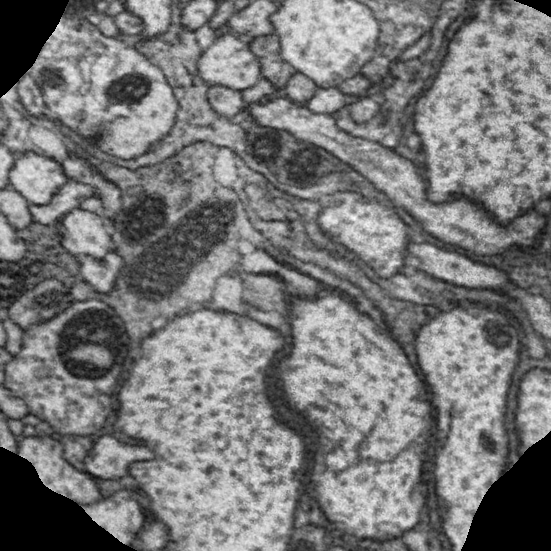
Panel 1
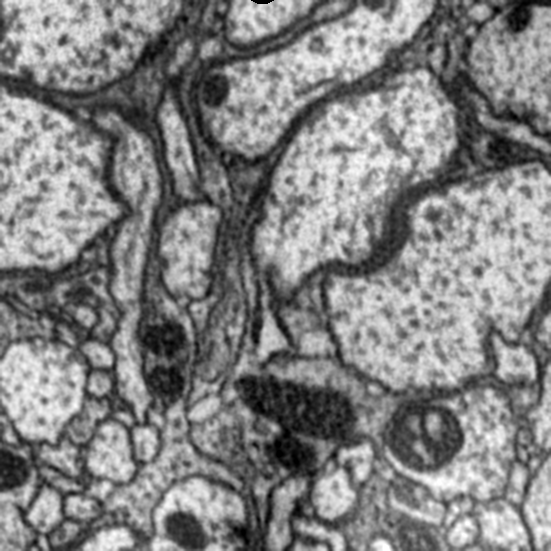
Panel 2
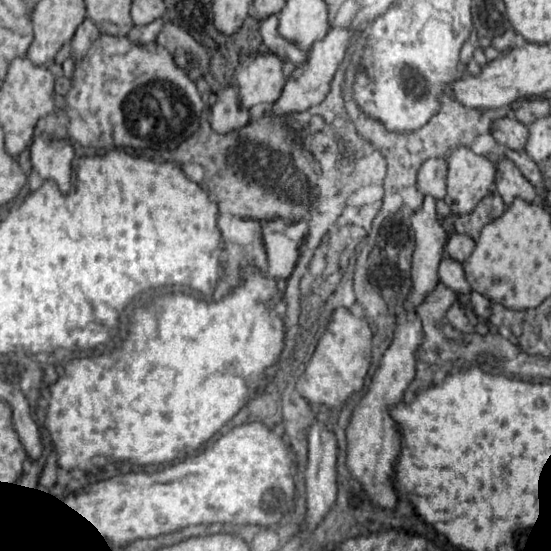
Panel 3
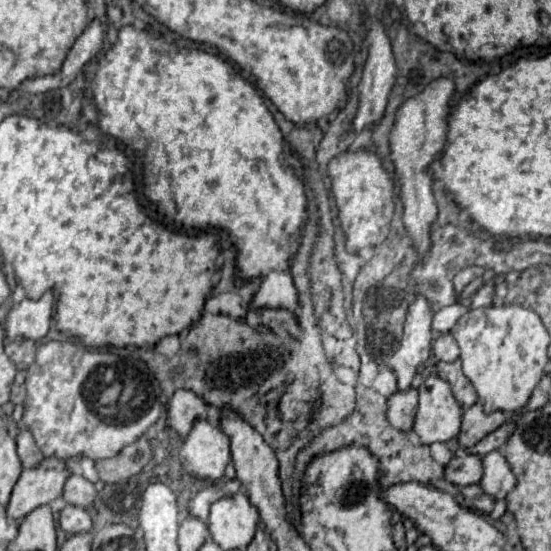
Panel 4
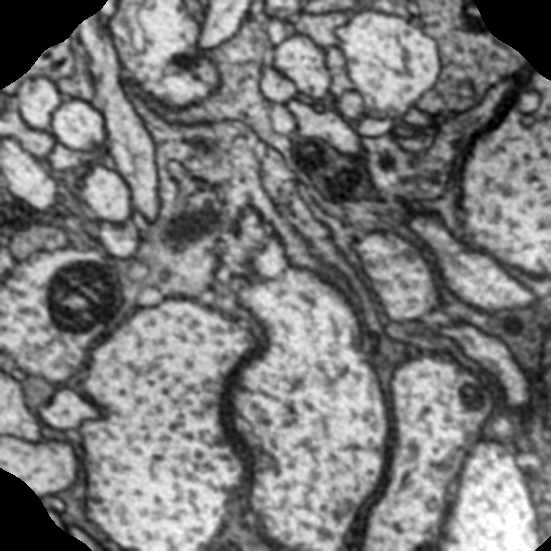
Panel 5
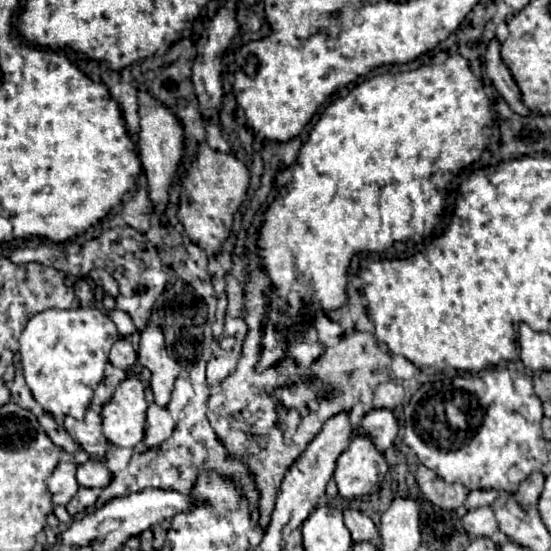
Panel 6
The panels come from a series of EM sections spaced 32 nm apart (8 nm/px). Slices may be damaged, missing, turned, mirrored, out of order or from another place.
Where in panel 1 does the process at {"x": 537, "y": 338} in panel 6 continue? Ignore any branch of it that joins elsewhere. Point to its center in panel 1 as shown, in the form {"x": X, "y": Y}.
{"x": 107, "y": 459}

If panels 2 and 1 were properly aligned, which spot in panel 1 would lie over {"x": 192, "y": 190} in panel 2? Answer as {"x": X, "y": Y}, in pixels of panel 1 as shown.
{"x": 420, "y": 263}

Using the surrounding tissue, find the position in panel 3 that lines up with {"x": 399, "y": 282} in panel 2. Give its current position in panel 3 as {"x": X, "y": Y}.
{"x": 143, "y": 269}

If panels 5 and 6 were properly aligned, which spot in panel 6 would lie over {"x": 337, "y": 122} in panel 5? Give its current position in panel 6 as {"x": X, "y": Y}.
{"x": 145, "y": 351}

